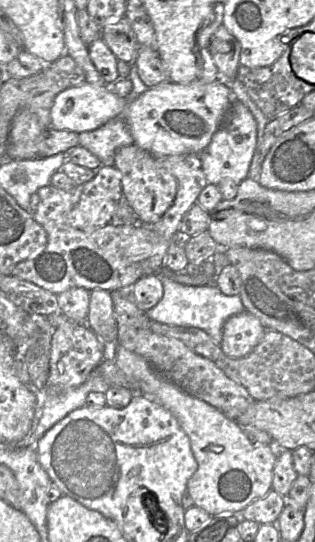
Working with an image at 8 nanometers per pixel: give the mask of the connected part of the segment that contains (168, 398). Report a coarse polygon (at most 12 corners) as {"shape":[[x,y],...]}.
{"shape":[[116,344],[138,394],[189,437],[187,484],[210,515],[239,514],[272,489],[277,455],[236,421]]}

